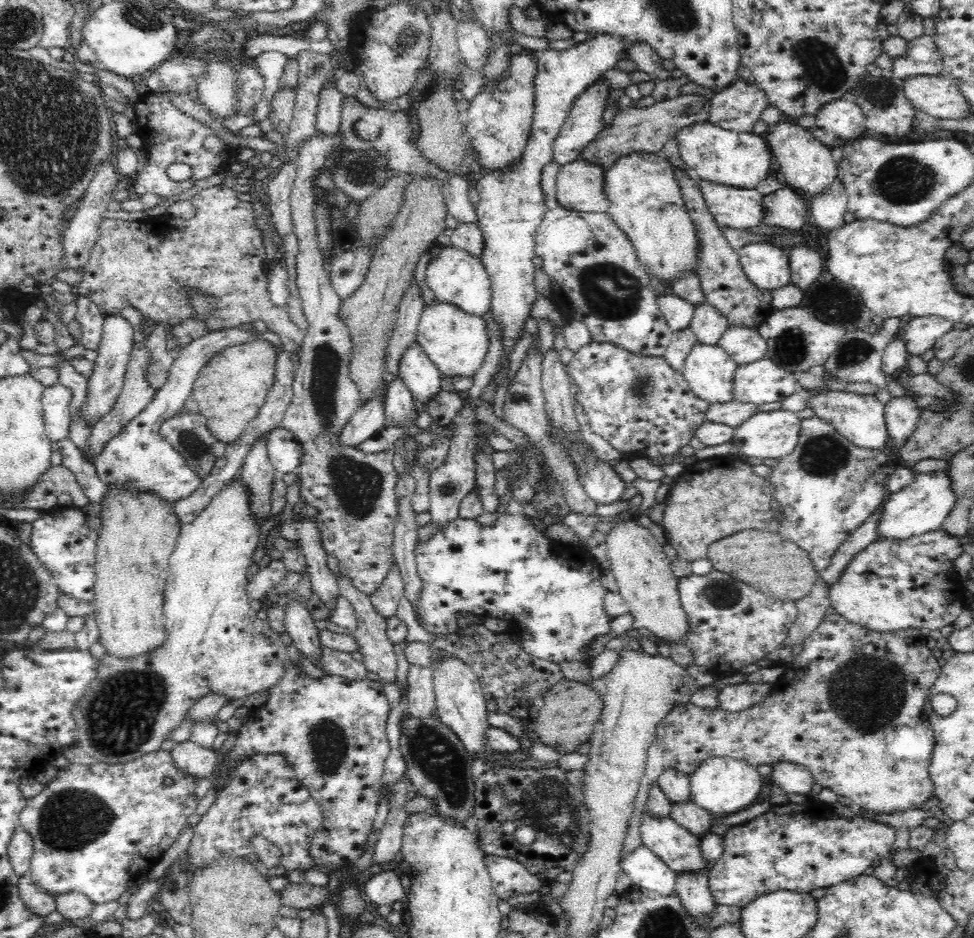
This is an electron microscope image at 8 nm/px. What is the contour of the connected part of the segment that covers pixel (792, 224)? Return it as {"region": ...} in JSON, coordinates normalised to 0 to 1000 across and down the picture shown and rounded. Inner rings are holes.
{"region":[[[803,199],[783,211],[783,238],[813,246],[821,246],[825,241],[826,213],[812,199]]]}

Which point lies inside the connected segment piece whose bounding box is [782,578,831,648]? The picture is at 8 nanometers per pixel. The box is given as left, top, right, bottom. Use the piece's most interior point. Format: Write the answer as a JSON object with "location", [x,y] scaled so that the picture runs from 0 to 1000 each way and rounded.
{"location":[834,647]}

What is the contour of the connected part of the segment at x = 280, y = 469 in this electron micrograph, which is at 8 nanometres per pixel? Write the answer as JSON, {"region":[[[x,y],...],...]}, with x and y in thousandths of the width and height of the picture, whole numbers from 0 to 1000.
{"region":[[[290,454],[280,456],[272,471],[276,491],[281,496],[283,507],[290,510],[295,503],[302,503],[309,494],[309,477],[302,462]]]}

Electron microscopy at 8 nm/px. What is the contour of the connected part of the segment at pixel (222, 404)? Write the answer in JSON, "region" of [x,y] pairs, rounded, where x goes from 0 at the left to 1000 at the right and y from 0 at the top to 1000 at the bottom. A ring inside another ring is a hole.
{"region":[[[265,359],[228,372],[205,393],[197,419],[220,469],[234,473],[251,463],[255,451],[273,429],[274,420],[281,409],[281,390],[286,372]]]}

